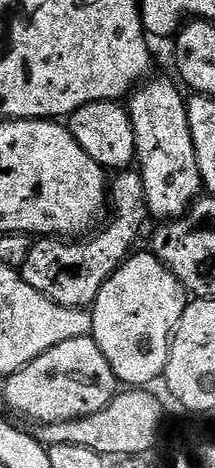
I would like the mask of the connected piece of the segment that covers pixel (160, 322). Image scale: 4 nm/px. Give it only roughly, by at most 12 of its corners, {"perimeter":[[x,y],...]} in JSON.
{"perimeter":[[150,250],[101,286],[91,335],[123,386],[167,369],[189,303]]}

